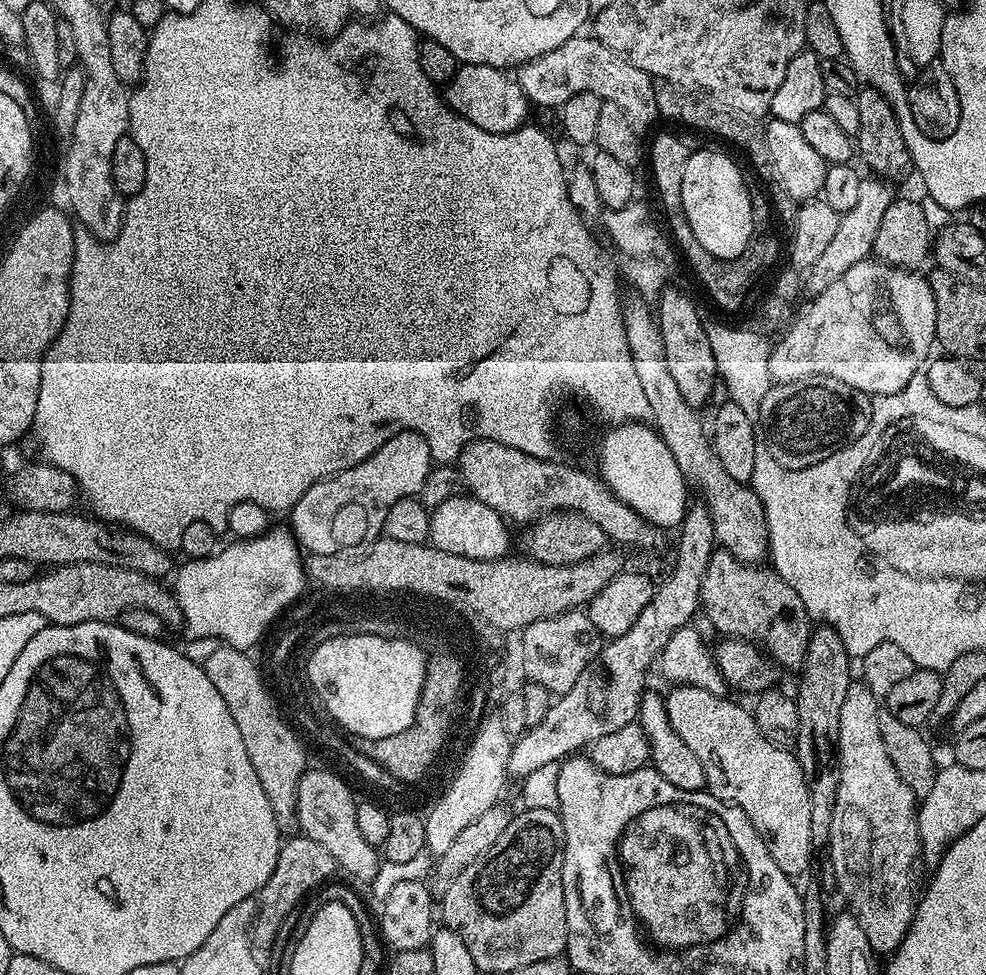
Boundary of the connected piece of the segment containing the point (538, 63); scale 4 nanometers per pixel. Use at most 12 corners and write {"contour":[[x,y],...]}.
{"contour":[[571,36],[519,65],[516,83],[552,110],[593,92],[644,130],[658,116],[653,77]]}

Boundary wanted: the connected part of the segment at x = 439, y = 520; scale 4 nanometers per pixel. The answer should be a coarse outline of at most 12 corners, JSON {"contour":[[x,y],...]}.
{"contour":[[461,494],[431,509],[431,547],[509,555],[505,517]]}

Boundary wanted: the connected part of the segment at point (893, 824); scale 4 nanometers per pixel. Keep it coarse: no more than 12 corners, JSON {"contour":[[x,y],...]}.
{"contour":[[856,682],[838,722],[826,851],[877,954],[916,913],[918,797],[878,697]]}

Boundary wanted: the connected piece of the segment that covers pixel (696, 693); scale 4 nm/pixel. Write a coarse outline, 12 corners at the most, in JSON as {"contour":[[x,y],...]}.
{"contour":[[689,684],[664,696],[707,791],[741,808],[778,862],[812,864],[795,751],[747,707]]}

